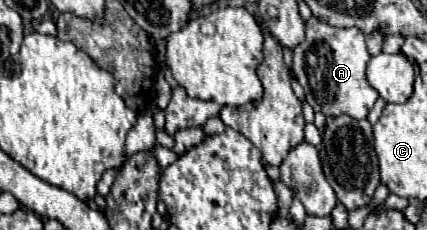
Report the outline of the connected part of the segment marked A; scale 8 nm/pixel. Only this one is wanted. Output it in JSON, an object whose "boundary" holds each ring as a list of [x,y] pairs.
{"boundary":[[[318,18],[306,22],[306,38],[294,48],[294,74],[306,92],[306,102],[326,116],[348,114],[356,120],[366,118],[368,110],[380,98],[366,80],[370,54],[360,28],[336,28]]]}

